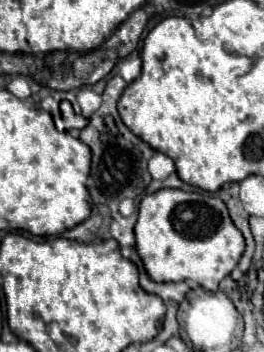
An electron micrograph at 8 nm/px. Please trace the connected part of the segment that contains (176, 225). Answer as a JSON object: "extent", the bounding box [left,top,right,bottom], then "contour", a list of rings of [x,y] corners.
{"extent":[135,189,245,291],"contour":[[[159,189],[151,195],[145,195],[139,203],[139,215],[135,223],[135,249],[147,269],[147,275],[153,281],[161,283],[161,281],[193,279],[203,289],[217,291],[219,281],[227,277],[239,263],[245,251],[245,239],[241,231],[233,225],[229,211],[221,199],[181,189]]]}

